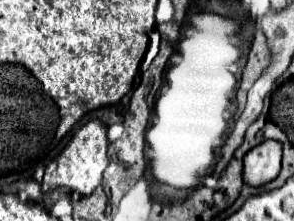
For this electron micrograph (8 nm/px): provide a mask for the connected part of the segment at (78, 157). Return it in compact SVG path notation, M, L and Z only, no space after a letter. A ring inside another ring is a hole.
M93 119L87 125L83 125L73 135L73 139L69 141L69 145L61 151L61 155L57 159L53 159L45 167L45 177L43 177L43 183L41 183L41 191L45 193L45 191L63 187L63 189L79 193L79 195L91 195L91 191L101 183L103 171L105 171L105 167L109 163L107 147L109 147L107 129L105 129L105 125L101 121Z

